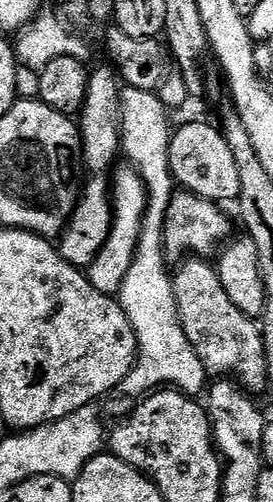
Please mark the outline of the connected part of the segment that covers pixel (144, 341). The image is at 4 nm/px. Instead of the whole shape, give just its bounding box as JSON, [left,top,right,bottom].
[115,88,207,399]

